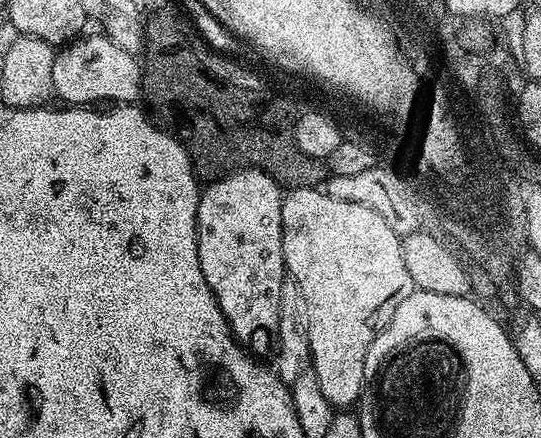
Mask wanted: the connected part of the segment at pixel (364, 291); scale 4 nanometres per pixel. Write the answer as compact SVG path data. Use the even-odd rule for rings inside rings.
M292 188L283 195L282 204L282 252L284 253L284 269L290 275L291 281L302 288L302 296L306 300L306 316L308 317L308 339L310 340L310 373L318 380L318 388L322 388L322 396L334 408L352 408L361 401L364 390L364 369L366 368L366 352L370 352L370 344L390 324L394 316L394 311L398 309L398 304L406 300L413 292L413 284L410 280L410 271L406 268L406 260L402 260L402 248L400 247L402 238L378 216L378 212L370 212L370 208L362 208L362 204L346 204L346 200L334 200L320 188Z

